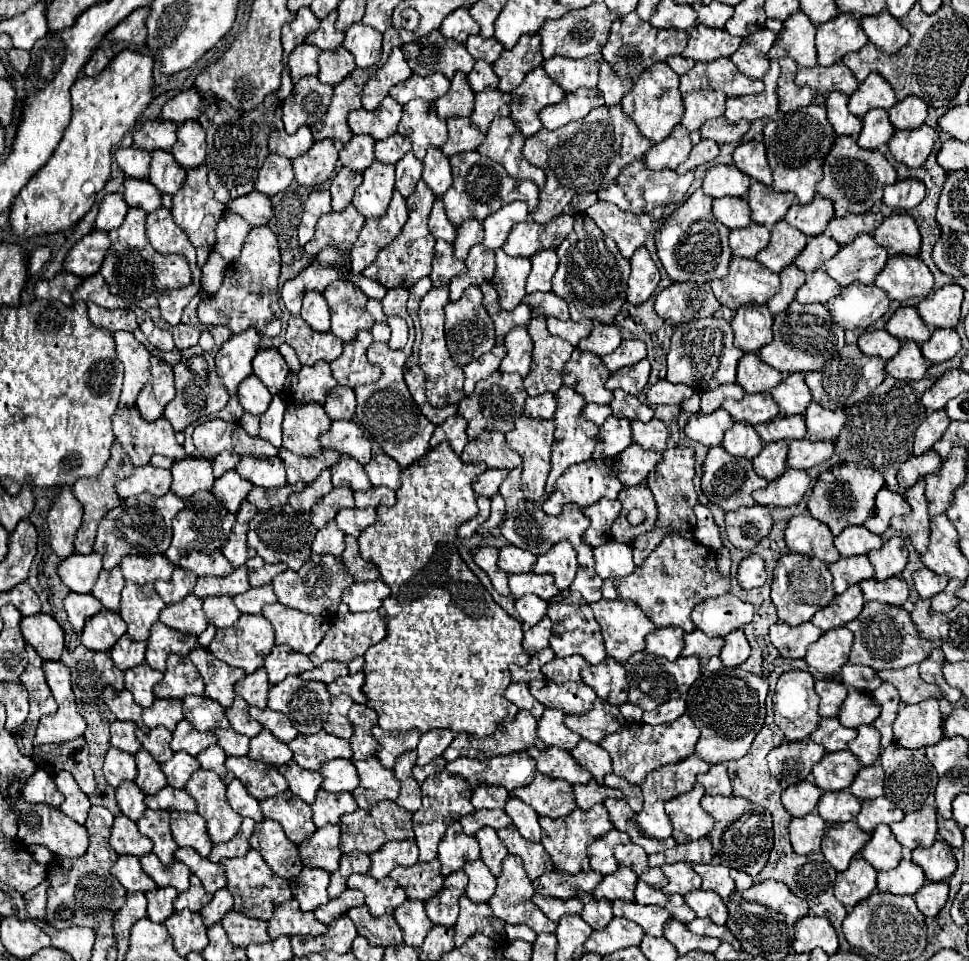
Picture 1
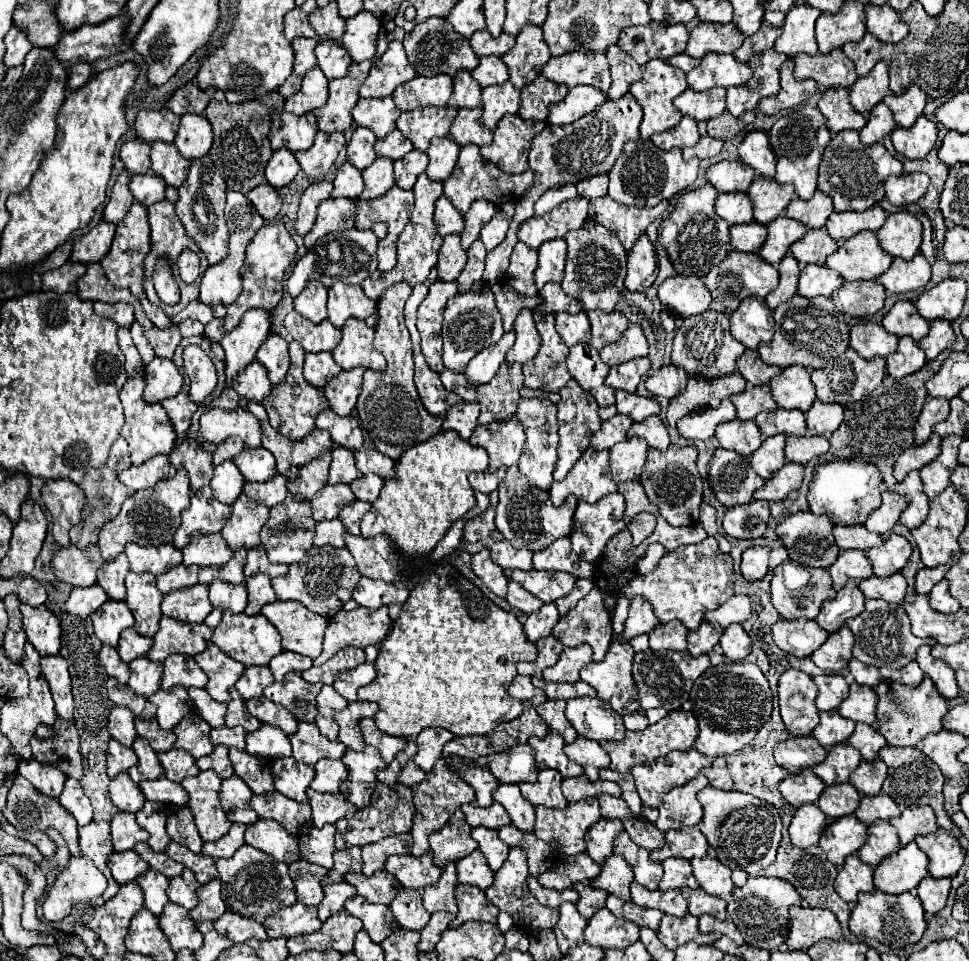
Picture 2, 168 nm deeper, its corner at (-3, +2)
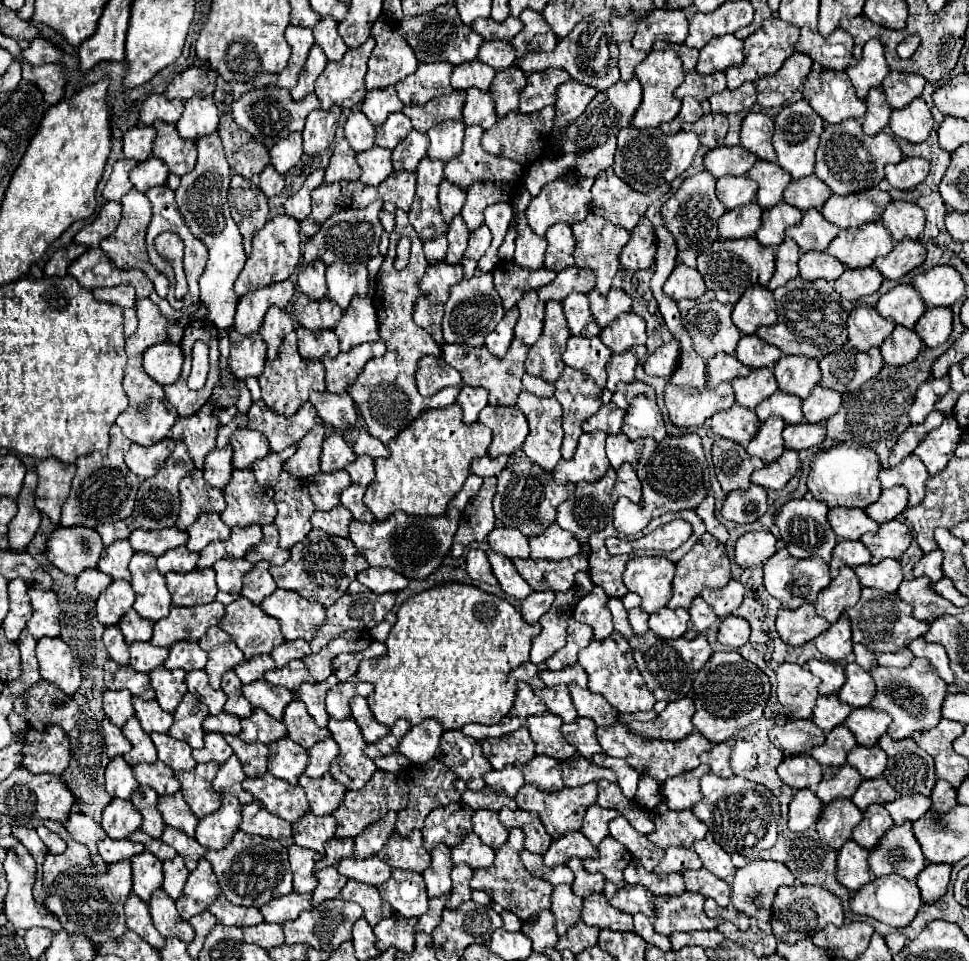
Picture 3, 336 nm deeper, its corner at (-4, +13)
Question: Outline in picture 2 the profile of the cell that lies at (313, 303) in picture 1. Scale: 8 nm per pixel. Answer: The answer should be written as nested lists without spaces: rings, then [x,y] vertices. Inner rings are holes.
[[[313,281],[301,291],[293,305],[311,323],[321,323],[327,319],[327,289],[319,281]]]

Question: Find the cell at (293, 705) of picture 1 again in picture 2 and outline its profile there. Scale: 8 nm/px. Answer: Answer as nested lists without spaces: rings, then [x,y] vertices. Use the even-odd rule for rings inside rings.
[[[287,673],[281,683],[273,683],[265,689],[265,697],[289,709],[297,721],[313,723],[317,717],[315,703],[321,687],[321,683],[307,683],[297,673]]]

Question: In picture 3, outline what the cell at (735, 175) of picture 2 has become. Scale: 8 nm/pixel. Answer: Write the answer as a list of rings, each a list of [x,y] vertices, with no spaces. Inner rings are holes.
[[[718,146],[718,148],[706,152],[704,168],[714,178],[746,176],[756,160],[758,160],[758,156],[748,152],[744,146]]]

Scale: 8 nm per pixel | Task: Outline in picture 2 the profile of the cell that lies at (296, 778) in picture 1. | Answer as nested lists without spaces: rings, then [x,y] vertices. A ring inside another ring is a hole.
[[[293,757],[277,759],[273,763],[273,781],[277,791],[291,797],[297,803],[307,803],[307,789],[315,777],[315,767],[293,761]]]

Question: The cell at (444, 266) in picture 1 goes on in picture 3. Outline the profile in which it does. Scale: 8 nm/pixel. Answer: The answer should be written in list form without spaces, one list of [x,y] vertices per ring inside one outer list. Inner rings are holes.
[[[454,216],[454,220],[448,224],[448,254],[446,254],[448,264],[460,264],[460,258],[468,246],[468,236],[470,230],[462,222],[462,218]]]

